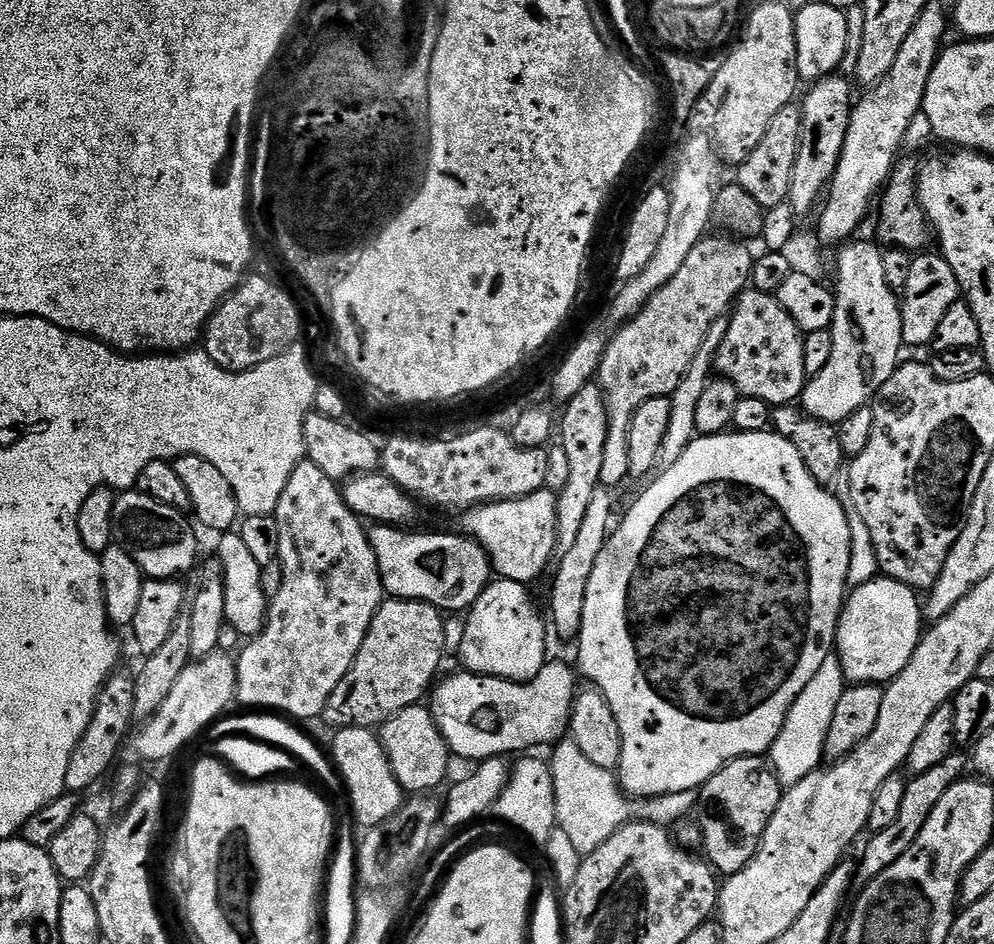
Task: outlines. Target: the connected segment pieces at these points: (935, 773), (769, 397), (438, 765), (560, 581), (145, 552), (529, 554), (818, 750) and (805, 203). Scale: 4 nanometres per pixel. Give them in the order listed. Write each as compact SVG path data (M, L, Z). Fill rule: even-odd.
M953 751L951 756L942 758L942 762L938 762L938 766L933 766L930 770L926 770L926 774L918 774L912 776L908 780L906 786L906 794L902 797L902 806L898 810L898 818L894 818L891 826L886 826L886 830L871 833L867 838L868 845L864 848L864 857L858 860L855 879L860 882L873 880L878 874L882 874L882 870L886 870L886 866L890 866L898 858L902 858L902 854L906 854L906 850L910 850L910 846L914 846L914 842L918 842L918 834L922 834L922 826L926 826L926 818L930 818L930 814L934 814L934 806L938 806L938 802L942 802L942 794L946 794L946 790L950 790L950 786L957 784L965 775L964 767L967 769L970 764L969 757L964 756L963 751Z
M749 287L740 293L730 312L726 338L716 351L715 371L740 391L773 406L792 406L801 399L810 377L806 374L805 333L782 310L771 292Z
M418 703L394 714L382 725L378 735L384 744L390 766L405 793L431 793L447 778L450 749L440 727L436 725L431 707Z
M603 486L594 490L594 498L590 501L590 507L586 509L586 519L582 521L582 526L578 530L578 539L574 542L574 546L570 546L570 550L566 550L559 557L560 573L552 584L552 601L548 604L547 615L550 617L551 631L555 635L557 632L564 640L575 641L582 630L582 610L586 610L586 586L590 586L590 574L594 574L594 562L598 562L598 554L602 554L614 524L612 496L613 493Z
M124 490L117 495L113 512L115 539L121 548L131 552L145 577L171 580L183 577L183 572L195 566L200 544L192 529L193 521L184 515L181 509L166 506L166 502L158 502L158 498L150 498L139 490Z
M551 490L535 492L529 496L523 496L517 500L497 500L491 504L478 504L475 508L469 508L463 513L465 533L470 534L471 539L476 540L486 550L489 560L497 577L513 580L519 584L531 585L531 580L536 580L548 568L548 563L557 555L556 546L556 513L557 493Z
M830 655L826 658L826 662L822 662L818 674L810 678L806 690L798 694L792 709L788 711L788 717L778 738L772 743L770 749L770 763L781 785L791 786L802 782L802 778L806 778L821 767L820 760L825 759L826 734L830 730L834 709L838 707L838 701L842 698L845 687L846 677L840 661L835 655Z
M841 74L823 76L815 81L804 96L800 109L800 141L794 158L794 174L790 174L790 190L787 203L791 204L797 217L817 207L818 201L825 195L838 170L842 158L842 146L846 142L846 130L850 130L850 114L854 107L854 95L848 80Z

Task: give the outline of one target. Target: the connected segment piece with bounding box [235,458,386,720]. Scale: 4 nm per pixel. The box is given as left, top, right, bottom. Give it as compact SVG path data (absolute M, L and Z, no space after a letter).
M305 458L301 460L298 466L294 466L294 474L290 474L290 482L286 482L286 490L282 490L282 498L278 498L278 506L274 515L282 533L278 545L280 551L279 561L284 568L282 590L278 590L278 594L271 597L266 627L259 634L251 637L239 649L238 659L235 661L237 670L235 699L239 703L244 703L248 708L272 708L268 710L276 714L283 714L288 718L297 716L300 720L312 720L315 716L316 719L323 717L326 702L330 698L330 694L334 694L334 686L338 686L338 682L342 682L342 678L346 678L350 666L356 661L358 650L362 650L362 638L366 638L366 630L370 630L370 622L374 622L374 614L386 599L384 575L380 572L380 563L372 549L369 533L366 531L360 517L356 516L350 510L348 503L344 501L341 485L332 480L330 474L326 474L326 470L322 470L313 460Z

